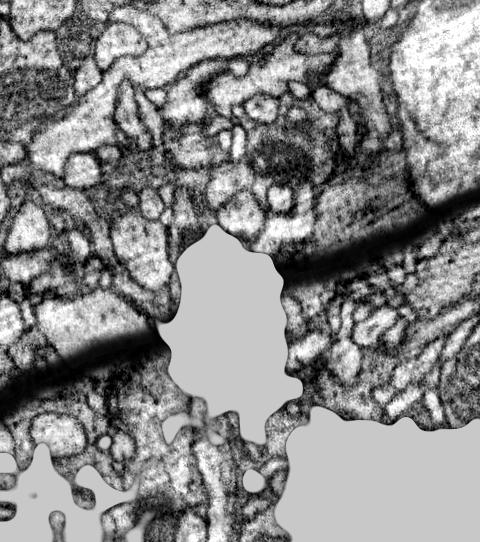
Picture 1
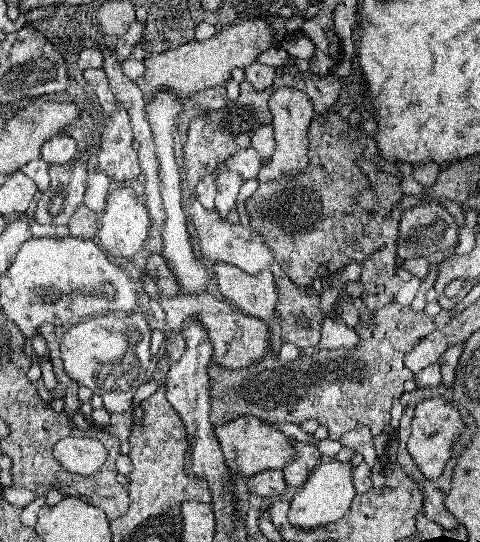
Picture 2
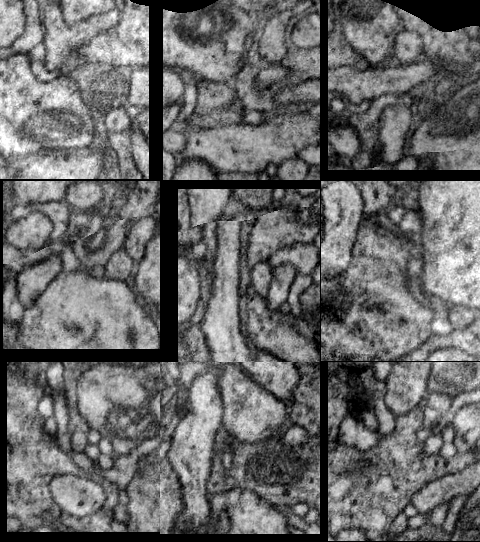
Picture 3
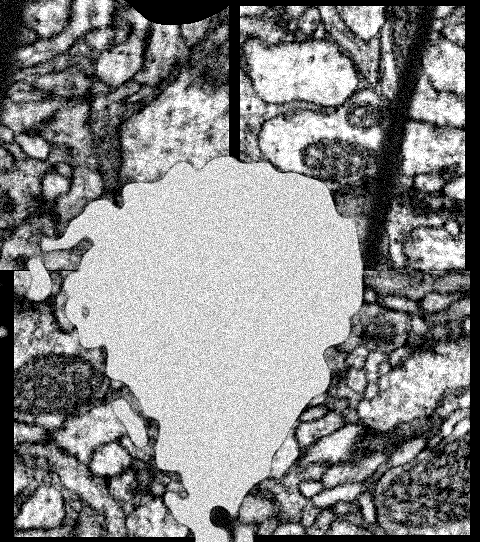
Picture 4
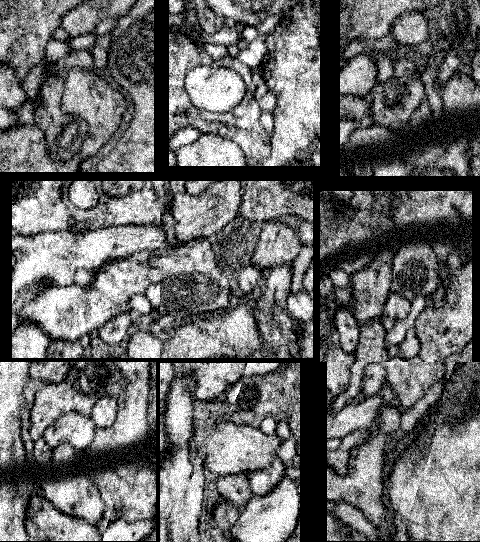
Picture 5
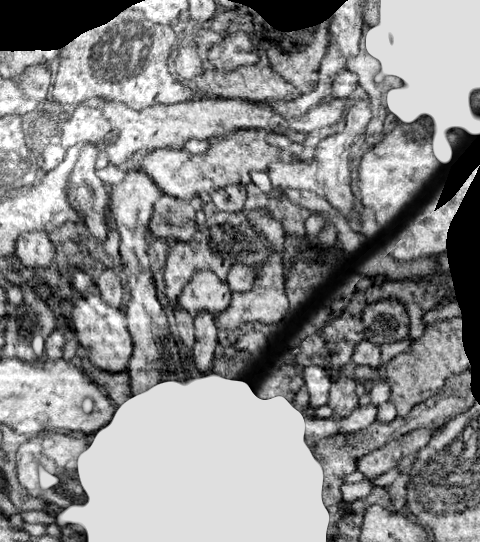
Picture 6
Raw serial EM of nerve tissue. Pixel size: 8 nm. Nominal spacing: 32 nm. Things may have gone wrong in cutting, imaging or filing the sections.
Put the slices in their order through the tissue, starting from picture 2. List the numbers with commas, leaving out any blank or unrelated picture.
2, 3, 5, 6, 1, 4

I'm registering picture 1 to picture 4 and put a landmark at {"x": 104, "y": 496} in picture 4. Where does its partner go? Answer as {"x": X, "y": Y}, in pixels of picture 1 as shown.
{"x": 85, "y": 210}

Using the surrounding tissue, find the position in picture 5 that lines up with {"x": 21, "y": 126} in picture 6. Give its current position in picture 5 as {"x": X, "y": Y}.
{"x": 213, "y": 247}

